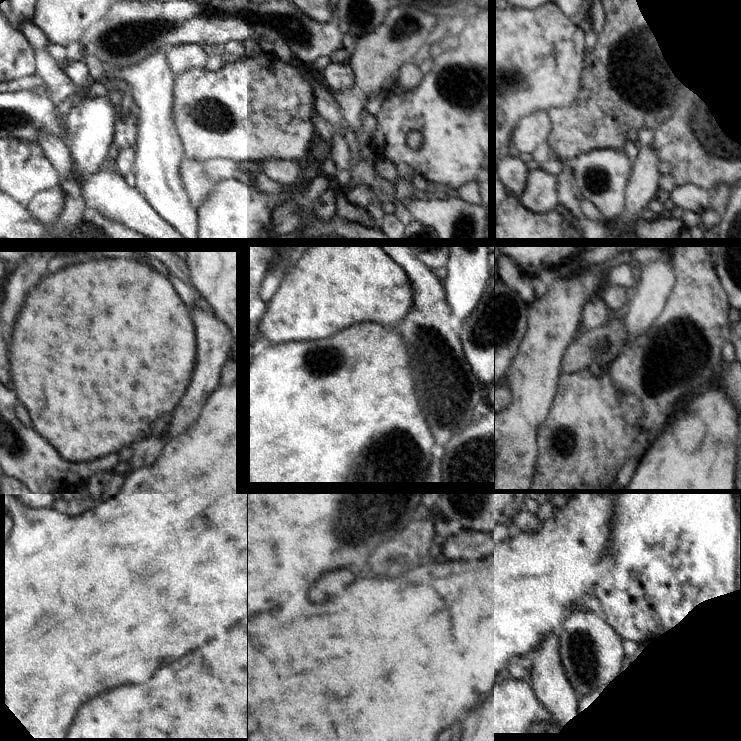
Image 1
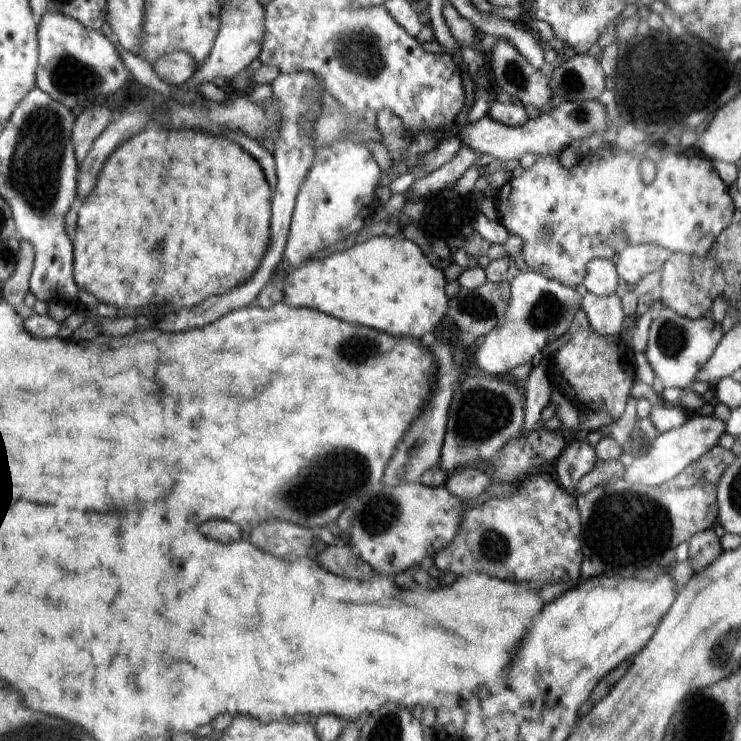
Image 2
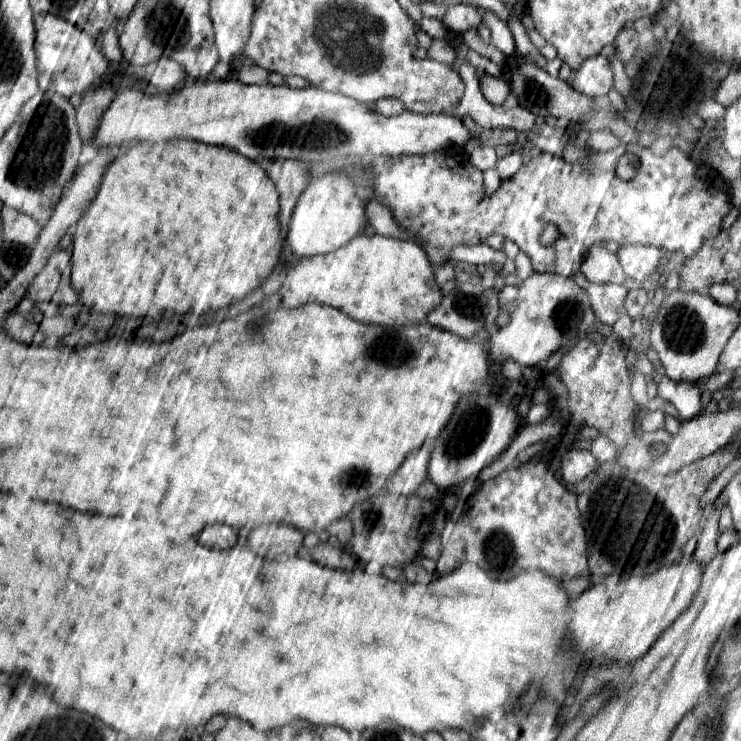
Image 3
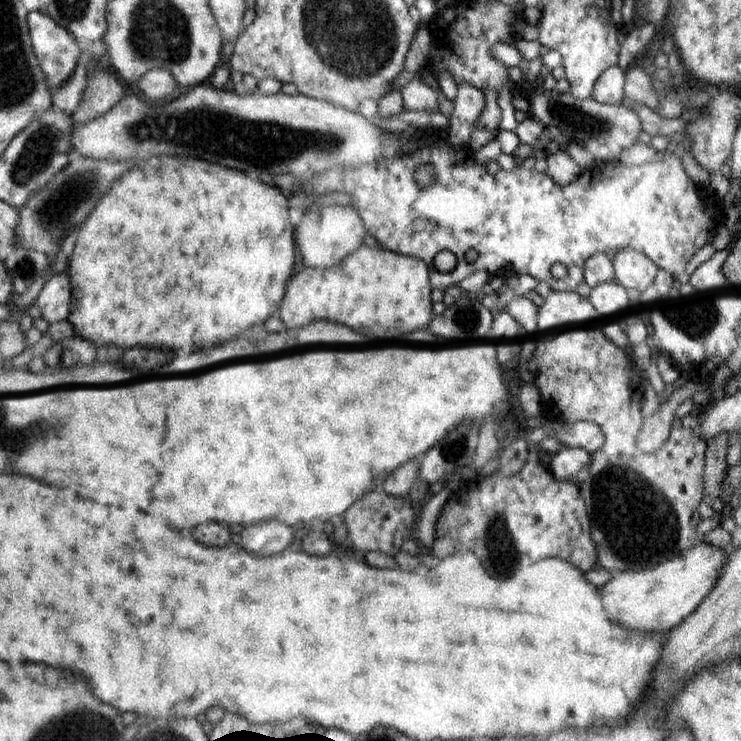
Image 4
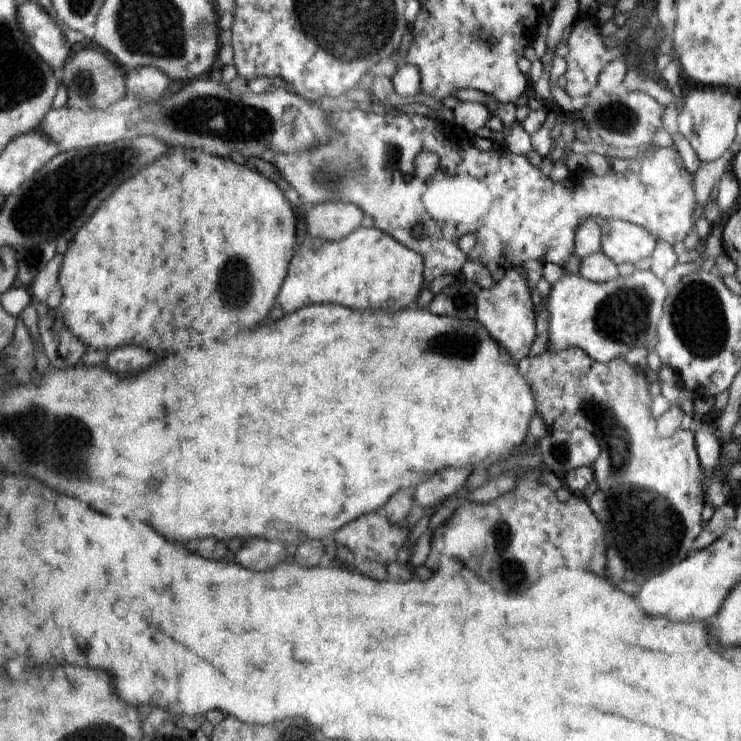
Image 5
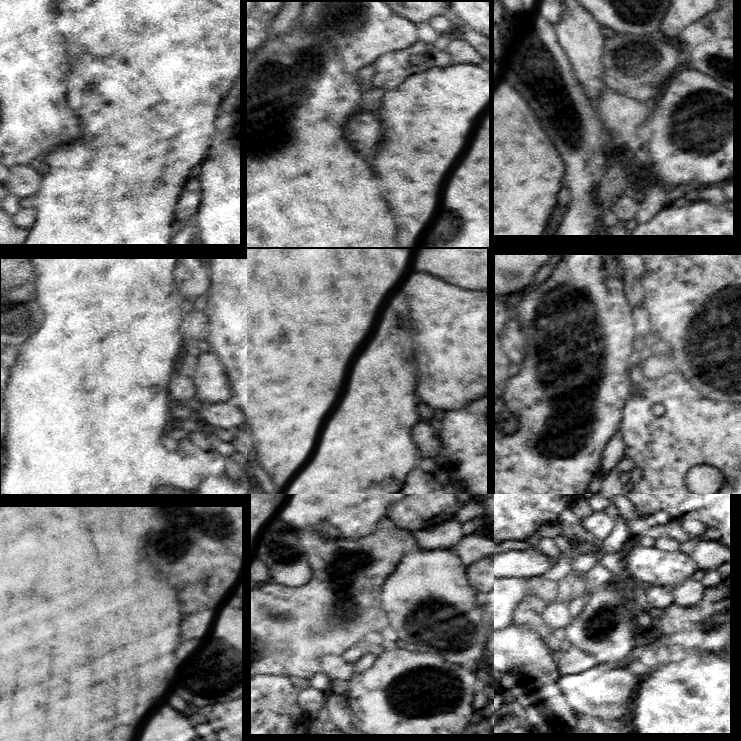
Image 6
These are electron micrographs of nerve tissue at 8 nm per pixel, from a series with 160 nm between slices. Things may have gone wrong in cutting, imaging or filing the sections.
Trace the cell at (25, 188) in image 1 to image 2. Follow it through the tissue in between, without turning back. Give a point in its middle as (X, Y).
(183, 12)

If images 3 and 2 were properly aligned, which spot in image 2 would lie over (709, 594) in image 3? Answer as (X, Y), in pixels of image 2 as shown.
(709, 594)

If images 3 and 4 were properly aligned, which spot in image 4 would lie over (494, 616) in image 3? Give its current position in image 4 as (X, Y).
(492, 607)

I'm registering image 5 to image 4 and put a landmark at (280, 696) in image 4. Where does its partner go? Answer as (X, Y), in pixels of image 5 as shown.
(281, 703)

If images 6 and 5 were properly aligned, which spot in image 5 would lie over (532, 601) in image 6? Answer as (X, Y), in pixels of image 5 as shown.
(616, 197)

